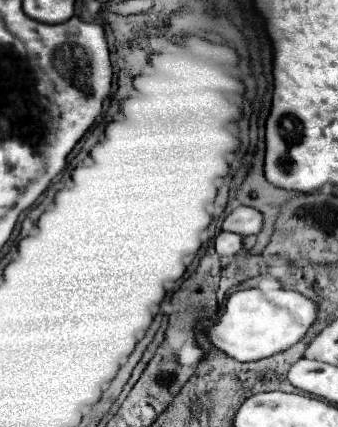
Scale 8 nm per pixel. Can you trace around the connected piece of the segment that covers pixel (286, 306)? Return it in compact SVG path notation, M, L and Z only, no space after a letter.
M239 290L225 302L225 312L207 330L213 346L239 362L253 362L285 352L297 344L319 316L319 304L297 290Z

